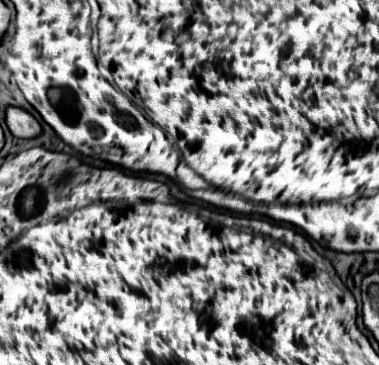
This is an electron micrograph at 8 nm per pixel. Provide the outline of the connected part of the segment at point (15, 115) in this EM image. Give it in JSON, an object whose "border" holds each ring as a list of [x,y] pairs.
{"border":[[[20,107],[6,109],[6,125],[16,139],[34,139],[42,133],[40,123]]]}

